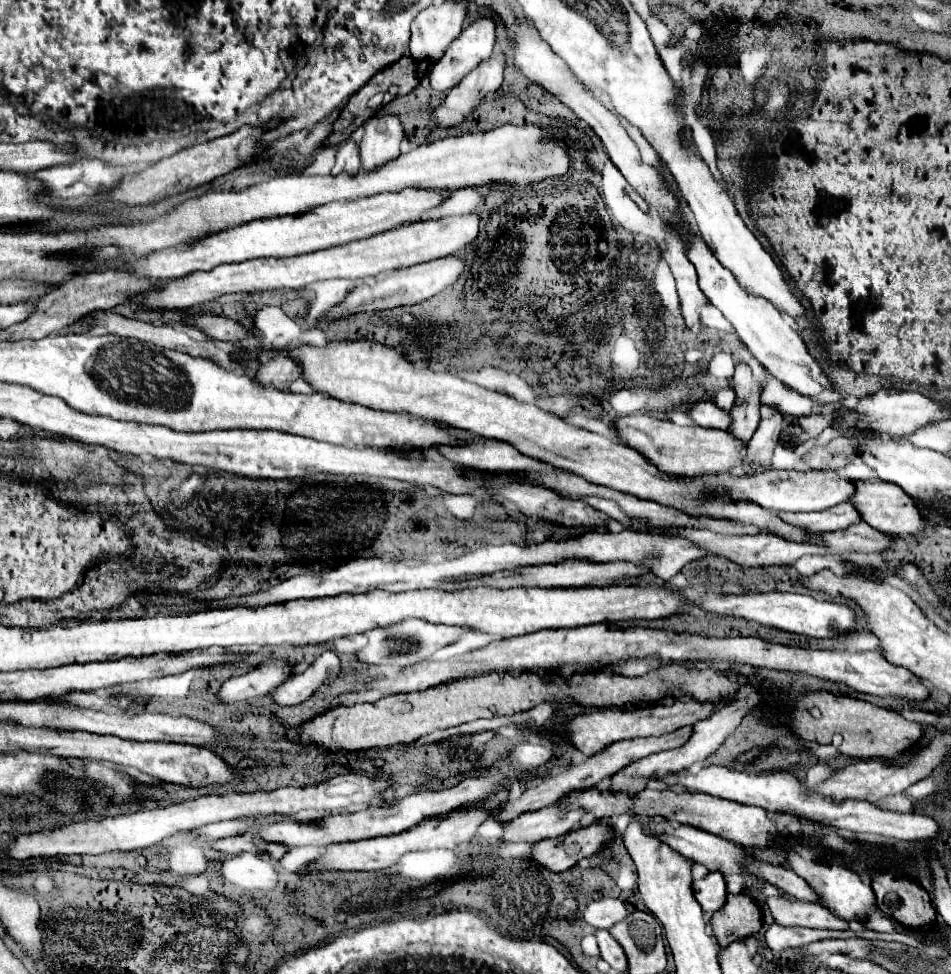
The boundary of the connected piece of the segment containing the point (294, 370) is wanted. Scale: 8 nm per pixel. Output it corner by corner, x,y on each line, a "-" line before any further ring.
287,352
275,354
269,362
261,364
261,368
257,370
257,380
261,384
273,384
279,390
287,390
289,384
301,376
303,376
301,364

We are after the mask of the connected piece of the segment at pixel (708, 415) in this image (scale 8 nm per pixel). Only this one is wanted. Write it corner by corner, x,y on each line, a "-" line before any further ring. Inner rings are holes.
697,402
689,416
693,418
695,424
699,424
703,428
729,430
729,426
731,426
731,414
713,402

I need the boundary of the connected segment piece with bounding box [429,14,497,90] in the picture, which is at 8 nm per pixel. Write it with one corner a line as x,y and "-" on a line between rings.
485,14
485,16
471,20
469,26
463,28
459,38
455,38
451,42
451,48
447,48
447,52
439,58
439,64
433,64
433,68
429,72
431,86
435,90
449,90
449,88
457,86
461,82
461,78
471,72
471,68
475,68
479,62
487,60
493,52
493,46
495,46
495,26
497,24
491,14

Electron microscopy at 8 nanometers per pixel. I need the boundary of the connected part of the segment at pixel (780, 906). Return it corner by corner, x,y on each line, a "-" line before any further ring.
771,896
767,898
767,906
781,926
805,926
805,928
833,928
833,930
847,930
849,924
835,914
831,914
821,904
813,902
799,902
789,900
785,896

